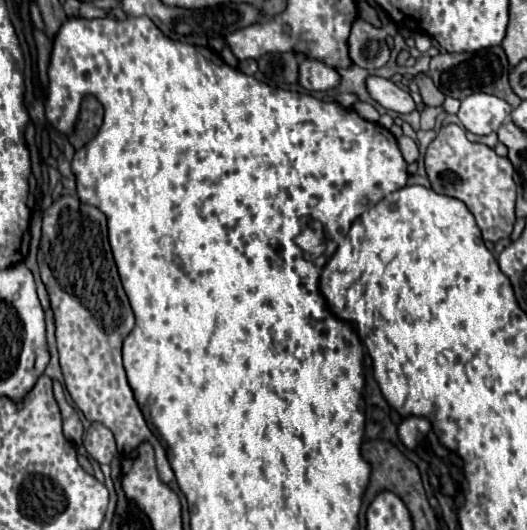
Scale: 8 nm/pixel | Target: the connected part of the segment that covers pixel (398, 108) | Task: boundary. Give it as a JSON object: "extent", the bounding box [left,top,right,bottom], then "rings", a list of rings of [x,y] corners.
{"extent":[366,75,416,113],"rings":[[[370,75],[366,77],[366,89],[374,101],[378,101],[384,109],[396,111],[396,113],[410,113],[416,109],[410,93],[400,89],[396,83],[384,77]]]}

